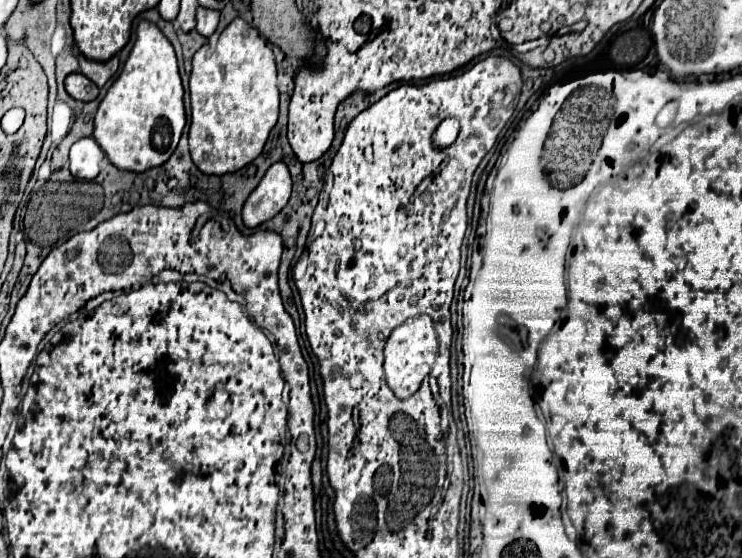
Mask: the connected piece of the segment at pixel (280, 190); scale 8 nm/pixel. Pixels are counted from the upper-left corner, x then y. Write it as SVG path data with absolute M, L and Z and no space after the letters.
M281 159L273 163L263 175L261 183L249 195L243 207L243 223L247 227L257 227L271 217L275 217L289 201L291 195L291 173L287 163Z

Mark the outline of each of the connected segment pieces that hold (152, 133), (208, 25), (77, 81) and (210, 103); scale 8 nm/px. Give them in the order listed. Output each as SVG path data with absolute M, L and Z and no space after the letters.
M141 21L135 45L121 75L113 81L95 113L93 137L117 169L145 171L163 165L175 151L185 127L183 85L171 41L151 23Z
M197 7L197 31L205 37L213 35L219 25L219 11L217 9L207 9L207 7Z
M71 73L65 79L65 89L71 97L79 99L79 101L91 101L99 95L99 87L95 83L91 83L91 79L83 77L81 73Z
M241 17L233 19L215 47L205 43L195 53L189 89L193 107L189 149L195 165L207 175L223 175L251 163L263 151L279 113L275 57L261 33Z

